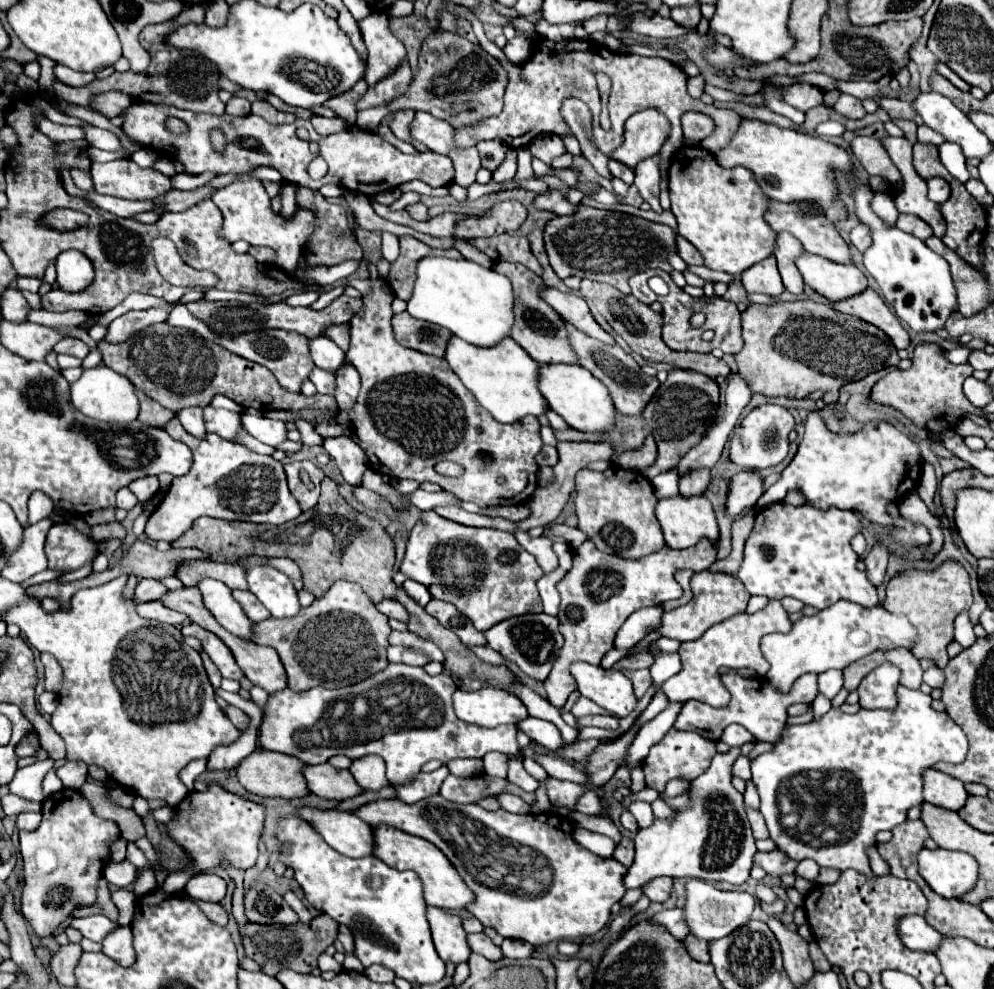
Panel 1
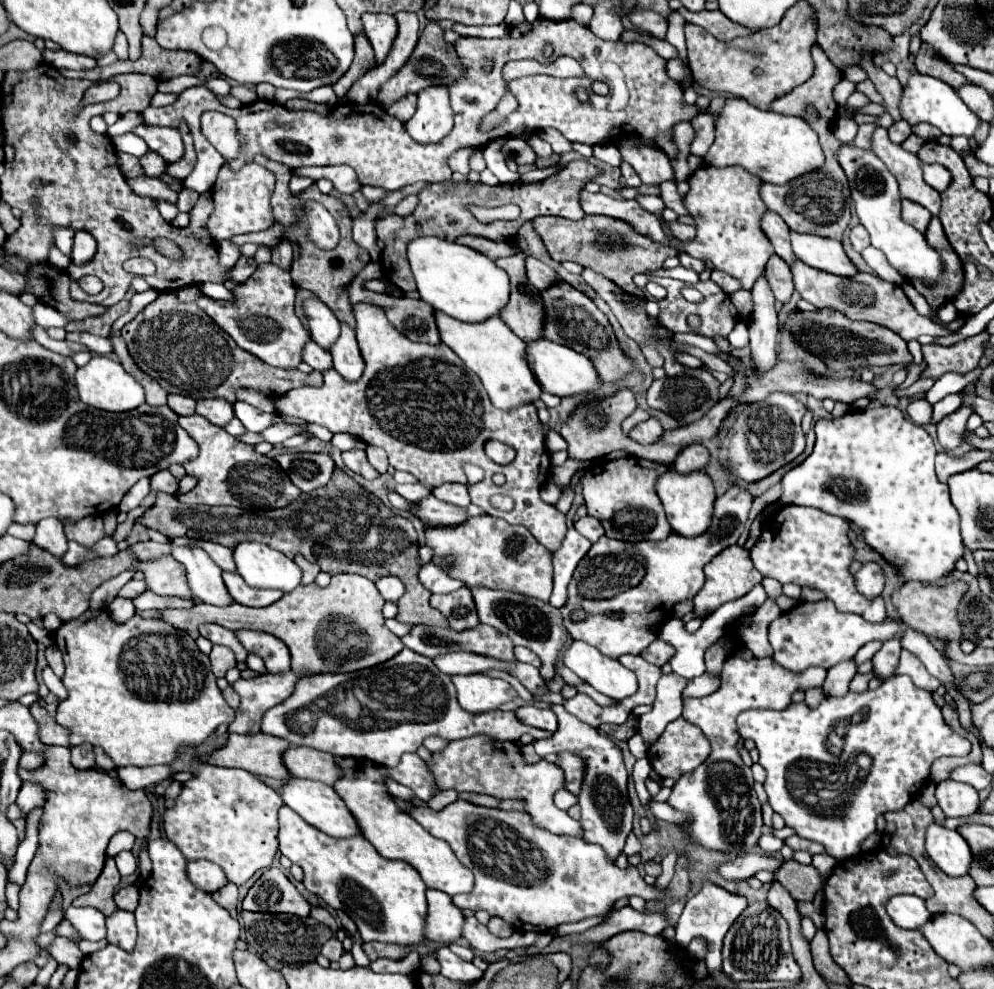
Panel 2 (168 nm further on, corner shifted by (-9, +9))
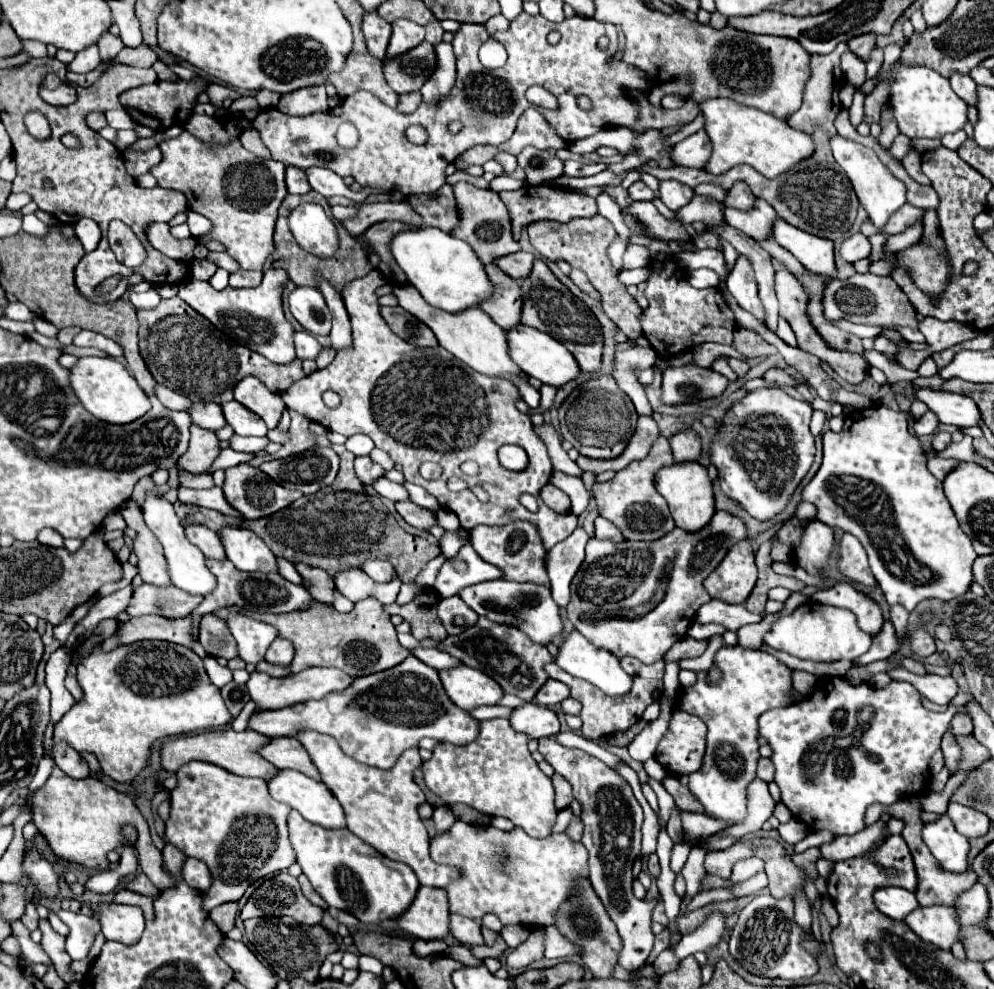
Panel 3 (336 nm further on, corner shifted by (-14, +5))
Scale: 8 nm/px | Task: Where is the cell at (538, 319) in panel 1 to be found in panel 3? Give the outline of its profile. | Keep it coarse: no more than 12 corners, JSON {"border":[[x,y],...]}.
{"border":[[484,265],[496,285],[478,307],[502,329],[520,323],[522,297],[512,277]]}

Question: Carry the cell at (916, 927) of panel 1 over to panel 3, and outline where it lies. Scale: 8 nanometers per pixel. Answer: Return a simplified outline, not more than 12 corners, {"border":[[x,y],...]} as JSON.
{"border":[[900,887],[874,891],[874,905],[890,919],[918,907],[912,891]]}

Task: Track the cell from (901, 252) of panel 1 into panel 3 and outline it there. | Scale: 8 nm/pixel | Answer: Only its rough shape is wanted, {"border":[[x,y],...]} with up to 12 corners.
{"border":[[842,135],[830,139],[870,221],[882,229],[906,187],[878,155]]}

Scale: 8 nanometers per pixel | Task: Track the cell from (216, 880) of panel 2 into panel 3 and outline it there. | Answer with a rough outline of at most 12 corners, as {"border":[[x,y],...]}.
{"border":[[184,859],[182,879],[204,893],[212,885],[208,867],[200,859]]}

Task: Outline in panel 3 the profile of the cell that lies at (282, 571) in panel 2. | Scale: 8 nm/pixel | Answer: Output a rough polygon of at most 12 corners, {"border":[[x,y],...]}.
{"border":[[226,525],[220,541],[236,569],[278,571],[254,531]]}

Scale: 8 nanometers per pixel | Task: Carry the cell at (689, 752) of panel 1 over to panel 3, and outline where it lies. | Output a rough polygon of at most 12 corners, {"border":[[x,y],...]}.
{"border":[[678,709],[656,759],[676,775],[700,769],[706,725]]}

